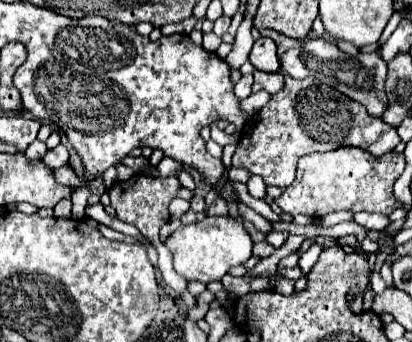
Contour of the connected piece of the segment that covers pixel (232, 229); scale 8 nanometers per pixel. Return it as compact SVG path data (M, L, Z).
M206 217L204 221L182 225L174 231L164 245L174 257L174 271L180 273L186 281L220 281L230 267L244 265L252 257L252 239L244 229L242 221L236 217Z

